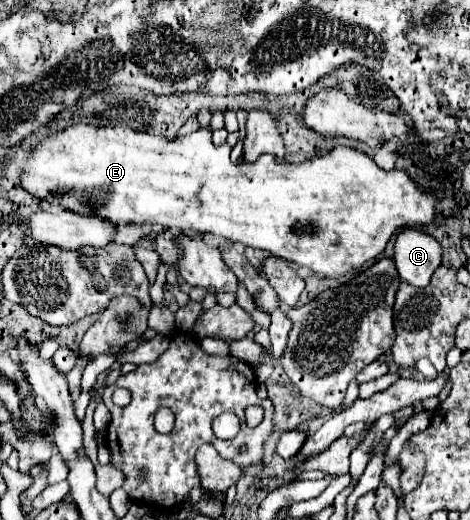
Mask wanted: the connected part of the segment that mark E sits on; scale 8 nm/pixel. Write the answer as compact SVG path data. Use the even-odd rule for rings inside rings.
M72 123L66 129L44 137L30 151L20 173L20 185L40 201L54 203L56 199L58 205L74 213L94 213L112 225L150 223L176 227L180 231L214 233L262 249L270 255L278 255L300 267L308 267L320 277L340 277L376 259L398 229L430 223L436 207L436 197L418 189L408 173L388 173L362 151L336 147L330 153L300 165L276 163L268 153L262 153L254 163L234 163L230 159L230 145L216 147L212 143L210 127L198 129L190 135L178 135L176 139L166 139L134 131L128 125L98 127L90 123Z

